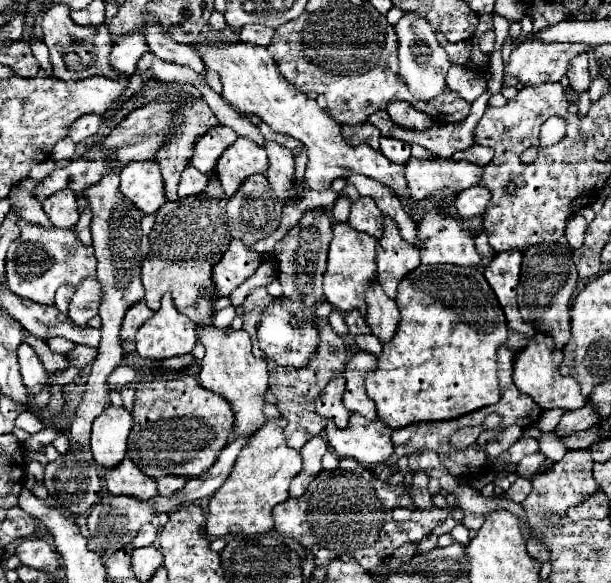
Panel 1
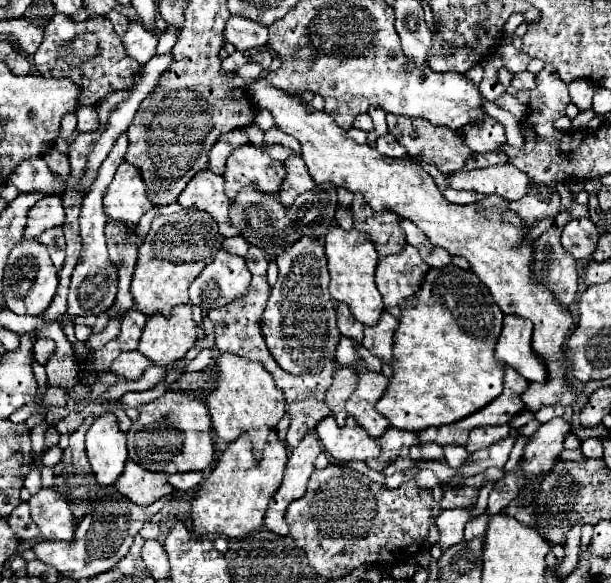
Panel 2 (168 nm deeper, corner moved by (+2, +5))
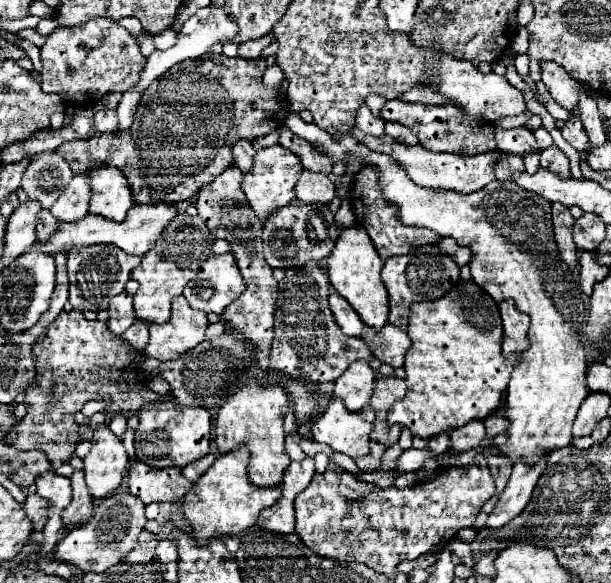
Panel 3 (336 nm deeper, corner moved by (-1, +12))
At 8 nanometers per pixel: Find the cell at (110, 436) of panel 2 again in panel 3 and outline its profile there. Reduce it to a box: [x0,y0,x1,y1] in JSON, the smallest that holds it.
[85,424,129,498]

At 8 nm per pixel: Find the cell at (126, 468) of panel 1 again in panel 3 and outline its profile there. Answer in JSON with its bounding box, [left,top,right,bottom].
[127,460,193,504]

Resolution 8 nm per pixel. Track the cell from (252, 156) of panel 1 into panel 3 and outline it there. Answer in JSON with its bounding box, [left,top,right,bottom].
[241,146,301,220]

